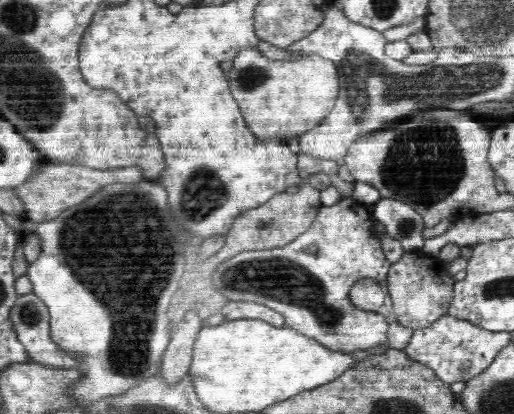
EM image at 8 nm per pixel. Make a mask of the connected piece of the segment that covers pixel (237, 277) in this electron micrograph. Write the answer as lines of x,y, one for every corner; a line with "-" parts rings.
343,197
333,208
321,209
309,229
284,247
243,251
219,263
213,273
213,288
223,297
227,297
228,301
250,301
270,307
285,317
287,327
301,335
307,335
309,339
316,339
317,343
324,344
331,351
350,353
387,345
387,330
390,326
381,312
361,311
350,299
355,283
365,279
381,283
386,279
392,265
385,258
374,222
372,213
362,203
353,197

